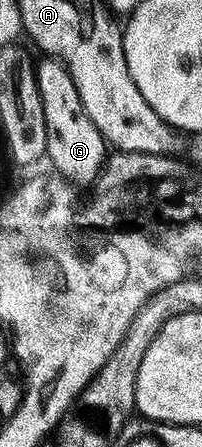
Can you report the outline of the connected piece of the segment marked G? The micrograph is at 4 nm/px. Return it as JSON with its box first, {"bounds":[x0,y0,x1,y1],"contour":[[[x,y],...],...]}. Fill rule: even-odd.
{"bounds":[36,56,107,188],"contour":[[[45,56],[36,63],[36,67],[44,124],[47,127],[47,162],[53,165],[50,167],[62,178],[68,179],[78,188],[86,188],[85,186],[100,179],[107,157],[106,140],[87,116],[78,89],[66,66],[56,58]]]}

